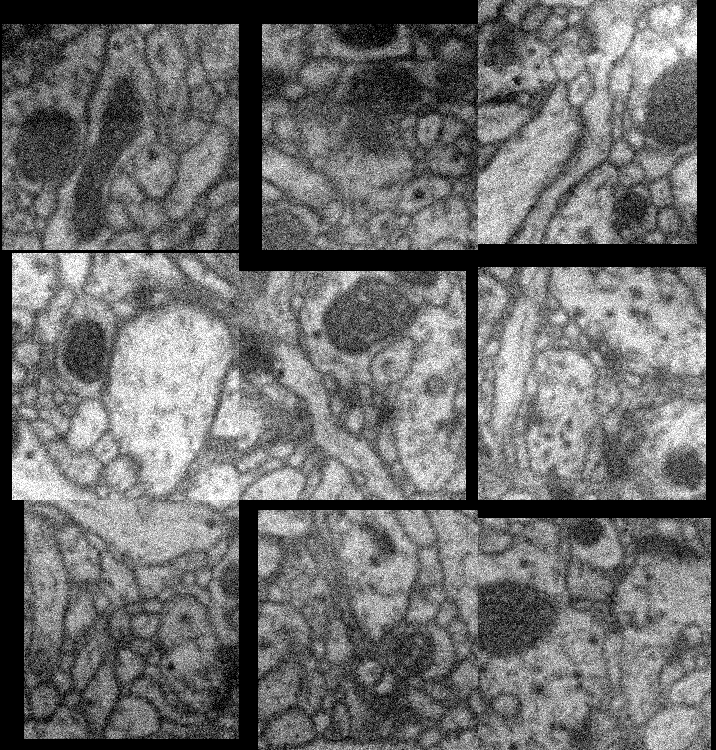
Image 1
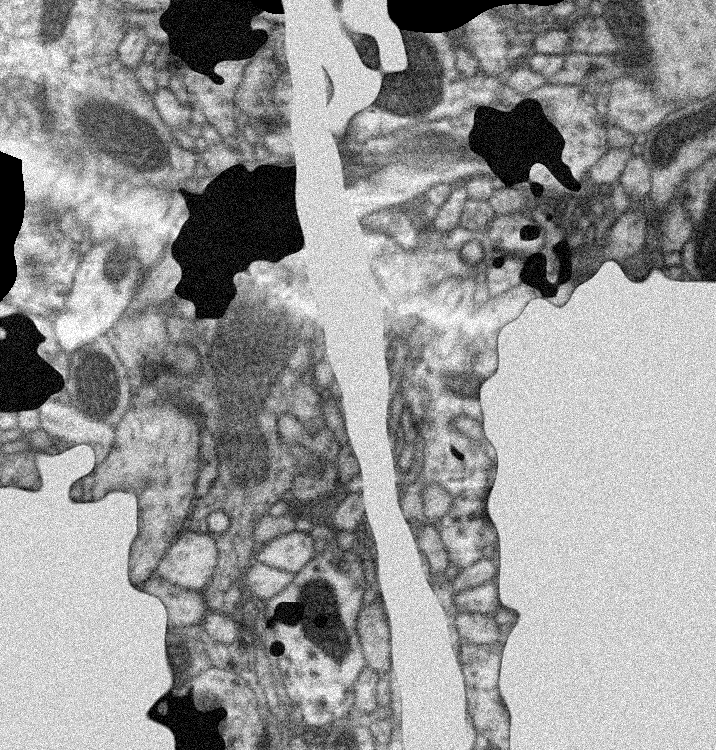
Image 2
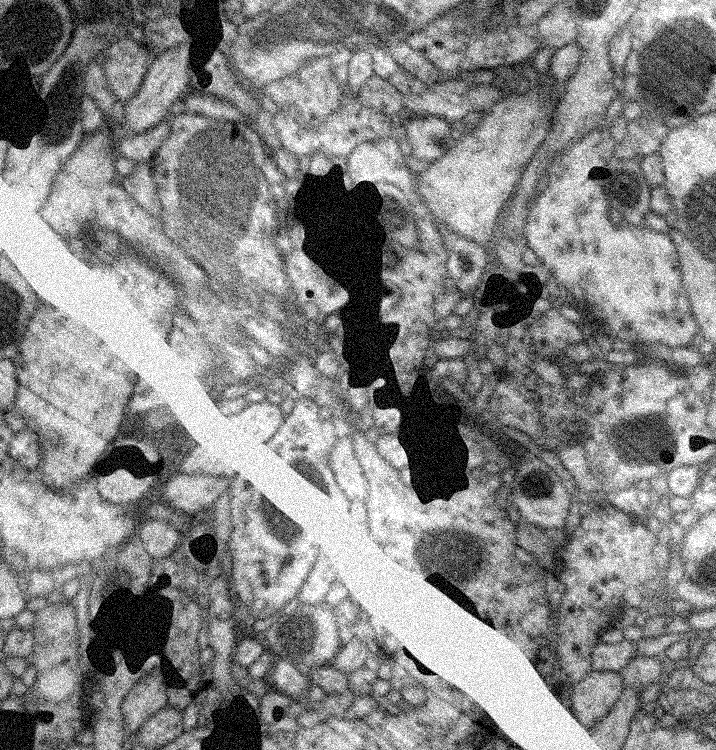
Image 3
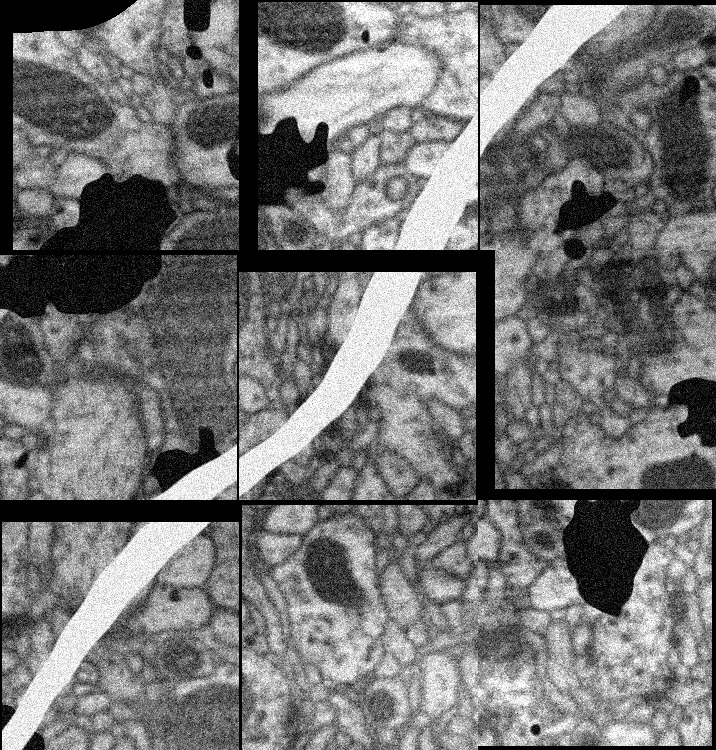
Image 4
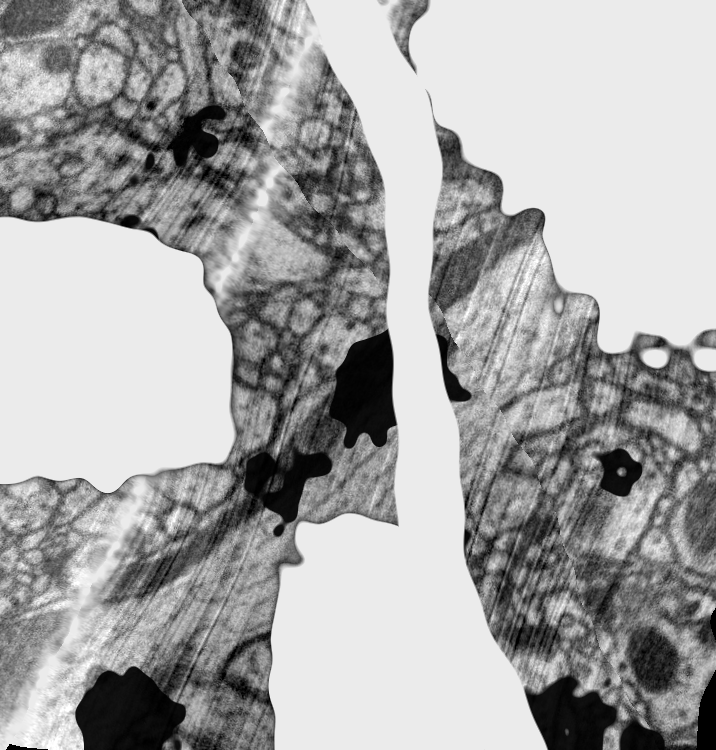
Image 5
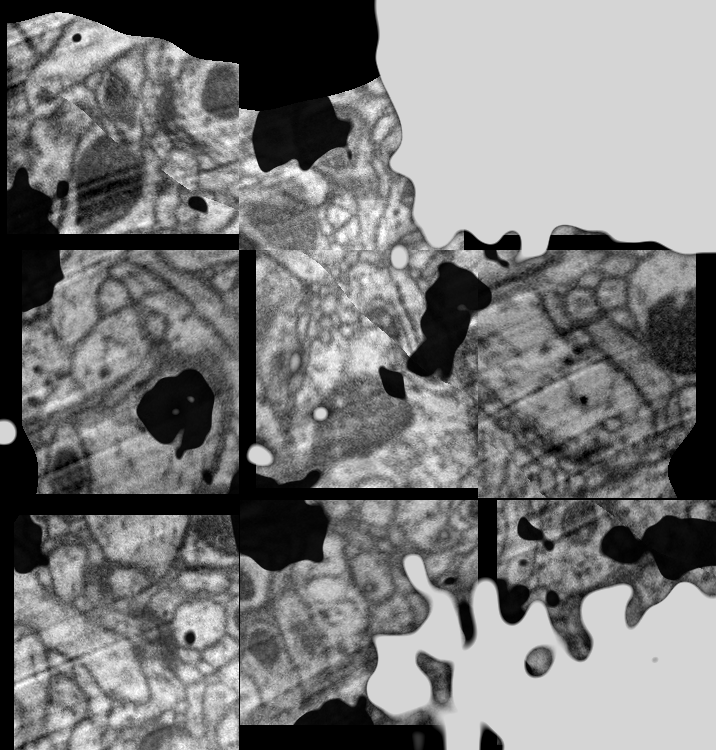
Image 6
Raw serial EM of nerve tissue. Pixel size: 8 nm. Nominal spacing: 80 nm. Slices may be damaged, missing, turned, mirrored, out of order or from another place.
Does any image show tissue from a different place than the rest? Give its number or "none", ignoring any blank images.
5

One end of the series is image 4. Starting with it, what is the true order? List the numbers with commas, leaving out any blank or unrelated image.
4, 2, 3, 1, 6

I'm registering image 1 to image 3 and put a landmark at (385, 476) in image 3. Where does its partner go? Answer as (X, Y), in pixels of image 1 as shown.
(458, 530)

